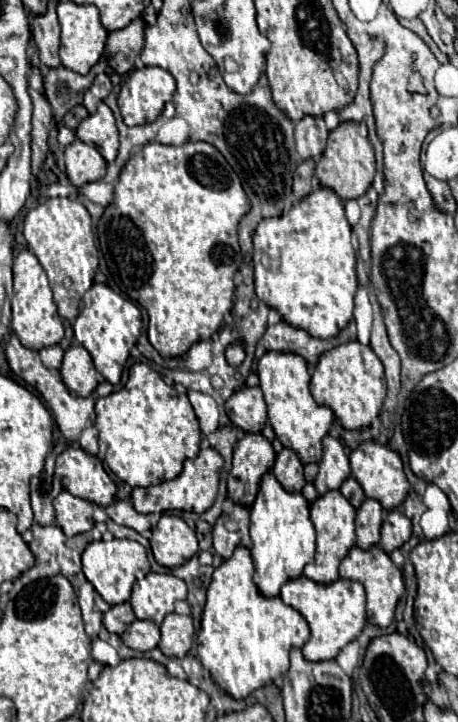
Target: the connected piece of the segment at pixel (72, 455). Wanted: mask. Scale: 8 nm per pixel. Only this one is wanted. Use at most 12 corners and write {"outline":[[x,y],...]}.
{"outline":[[68,447],[56,475],[74,497],[108,507],[116,485],[98,457]]}

